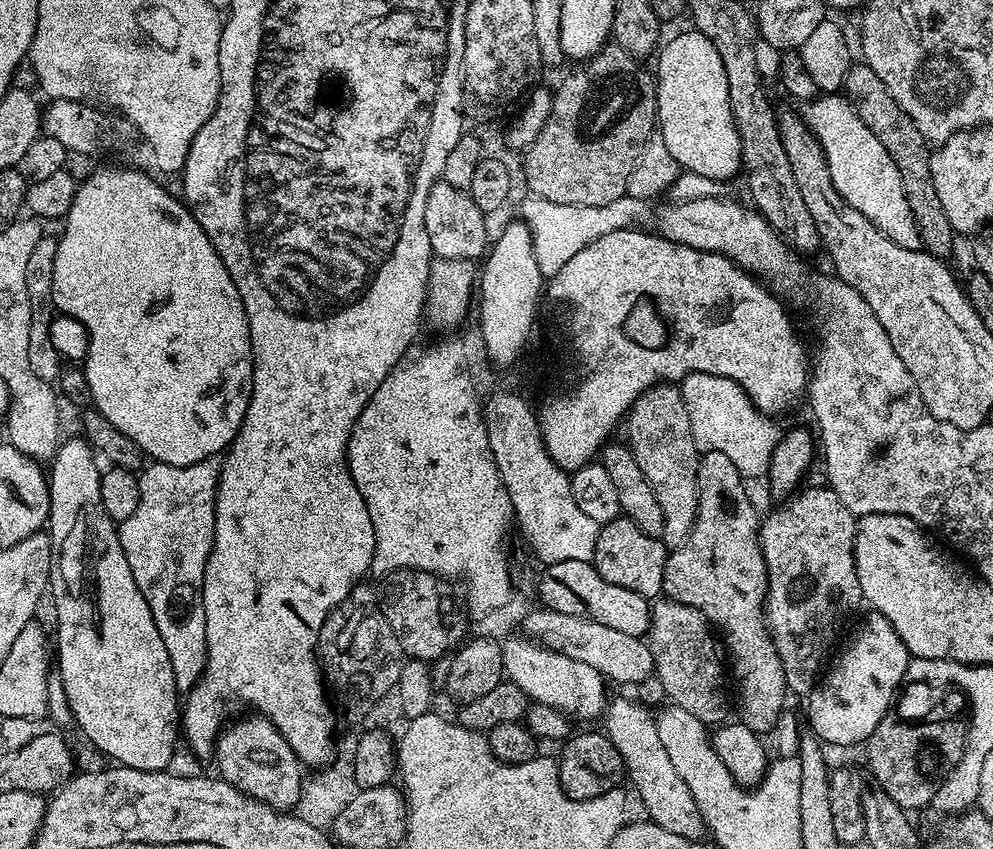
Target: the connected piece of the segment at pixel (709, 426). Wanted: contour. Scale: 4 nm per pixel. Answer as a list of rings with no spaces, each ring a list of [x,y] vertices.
[[[695,372],[684,377],[679,389],[689,411],[690,430],[698,449],[726,454],[745,478],[763,477],[782,435],[782,428],[775,424],[777,421],[758,411],[742,385],[729,376]]]

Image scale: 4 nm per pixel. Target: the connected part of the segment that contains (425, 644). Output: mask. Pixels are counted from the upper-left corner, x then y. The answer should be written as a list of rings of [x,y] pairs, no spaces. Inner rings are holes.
[[[400,568],[396,572],[388,573],[379,581],[380,609],[382,614],[386,614],[386,622],[390,622],[394,634],[398,634],[398,642],[402,646],[405,657],[433,662],[432,660],[438,659],[439,656],[447,657],[465,639],[464,631],[468,628],[469,617],[461,601],[460,604],[456,601],[456,596],[448,584],[451,583],[445,577],[437,576],[435,572],[424,572],[421,568]]]

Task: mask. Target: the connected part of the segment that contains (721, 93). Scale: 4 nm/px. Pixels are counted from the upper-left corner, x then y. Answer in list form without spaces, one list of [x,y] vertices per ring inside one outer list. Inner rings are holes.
[[[687,31],[678,33],[658,52],[660,61],[654,67],[658,131],[683,171],[727,182],[742,165],[738,130],[730,114],[726,70],[714,42],[700,32]]]

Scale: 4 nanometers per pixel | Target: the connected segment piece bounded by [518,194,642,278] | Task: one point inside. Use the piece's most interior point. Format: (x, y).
(558, 232)

